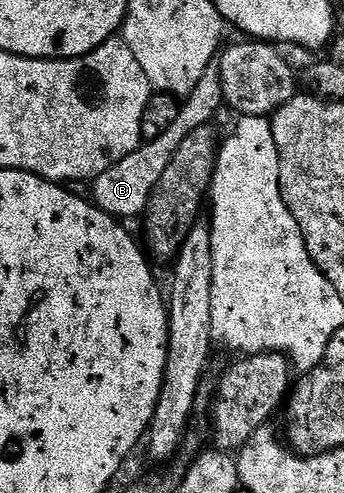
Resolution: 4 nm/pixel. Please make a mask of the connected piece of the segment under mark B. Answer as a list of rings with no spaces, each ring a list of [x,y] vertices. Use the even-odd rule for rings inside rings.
[[[216,59],[206,67],[197,86],[180,103],[177,119],[172,126],[169,126],[165,134],[161,134],[160,138],[155,140],[142,143],[138,148],[135,148],[133,154],[126,155],[121,162],[115,163],[109,170],[94,177],[91,184],[93,186],[91,200],[95,207],[118,220],[144,215],[148,200],[162,175],[165,174],[169,162],[176,156],[178,147],[185,142],[185,138],[189,134],[193,134],[194,130],[208,127],[220,108],[224,107],[224,101],[220,64]]]

